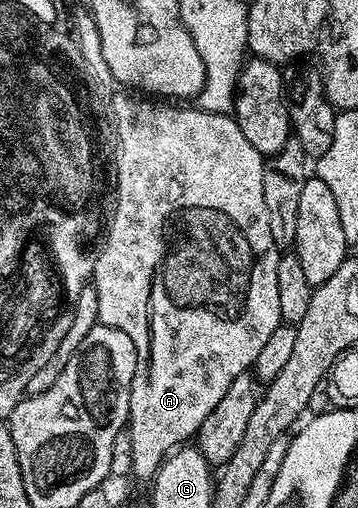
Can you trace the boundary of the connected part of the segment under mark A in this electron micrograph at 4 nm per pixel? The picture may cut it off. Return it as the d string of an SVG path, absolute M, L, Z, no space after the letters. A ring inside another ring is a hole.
M115 92L111 96L111 120L115 127L115 136L117 145L115 148L115 177L117 179L115 187L117 188L117 200L115 201L115 213L111 216L111 225L107 227L107 233L98 247L95 255L95 272L93 275L93 284L97 288L97 312L99 313L99 322L109 328L117 328L121 332L125 332L125 336L129 336L129 340L133 340L135 351L137 352L137 368L133 376L133 384L131 385L131 395L129 396L129 416L127 417L126 431L133 440L133 462L131 464L131 474L134 477L154 479L159 472L159 467L163 465L165 459L176 448L182 447L184 444L190 443L196 437L201 428L201 424L205 424L205 416L209 416L209 412L213 412L213 408L217 408L217 403L221 401L221 396L225 396L225 392L229 392L229 384L233 384L233 380L237 380L237 376L241 376L244 372L250 371L255 365L261 348L269 340L269 336L273 336L273 332L283 322L281 316L281 299L277 297L277 264L281 248L273 240L273 231L269 228L269 212L265 209L265 187L261 184L261 176L263 175L264 155L257 152L257 148L253 148L253 144L249 144L249 140L245 140L245 132L241 132L241 128L235 123L231 114L214 114L208 110L200 110L192 108L187 104L168 104L163 100L152 100L147 96L136 96L131 92Z

